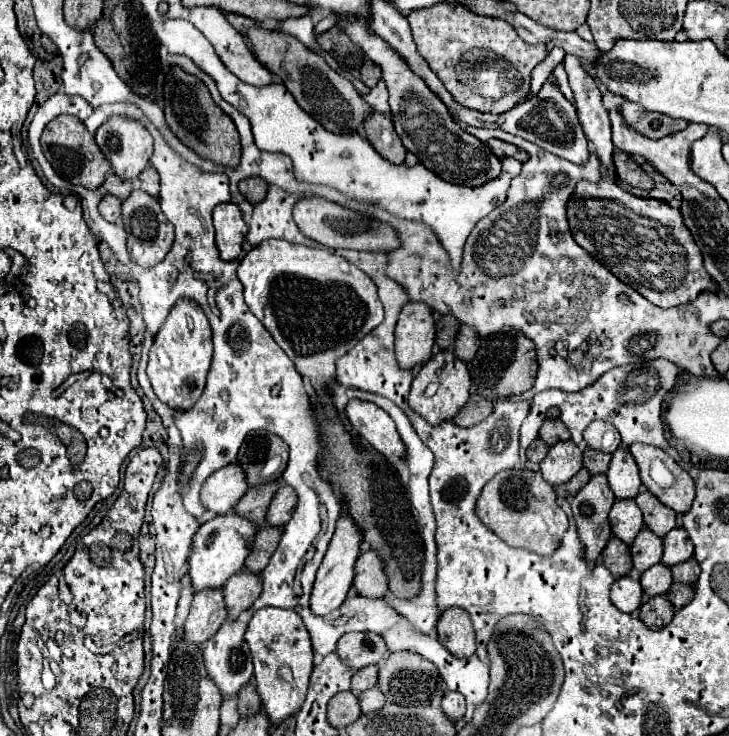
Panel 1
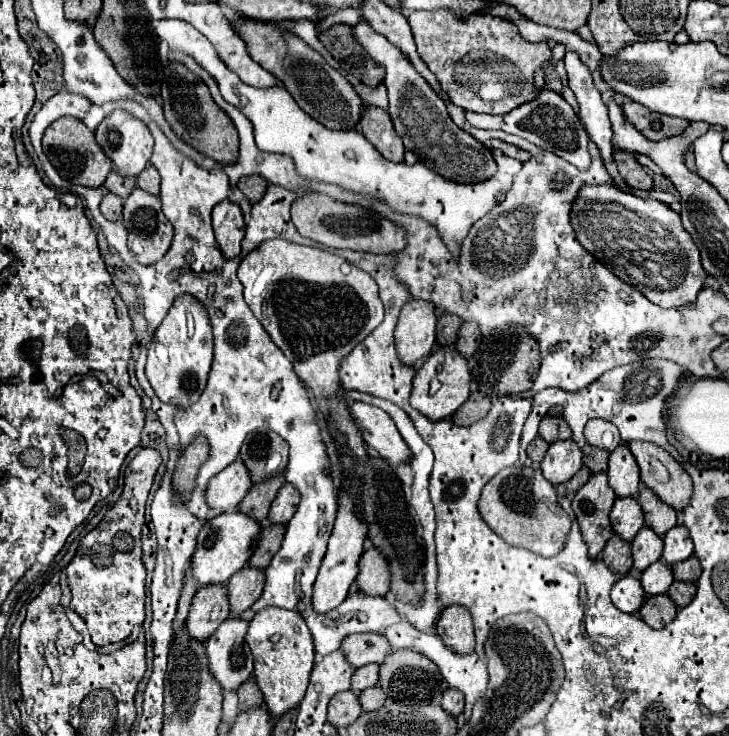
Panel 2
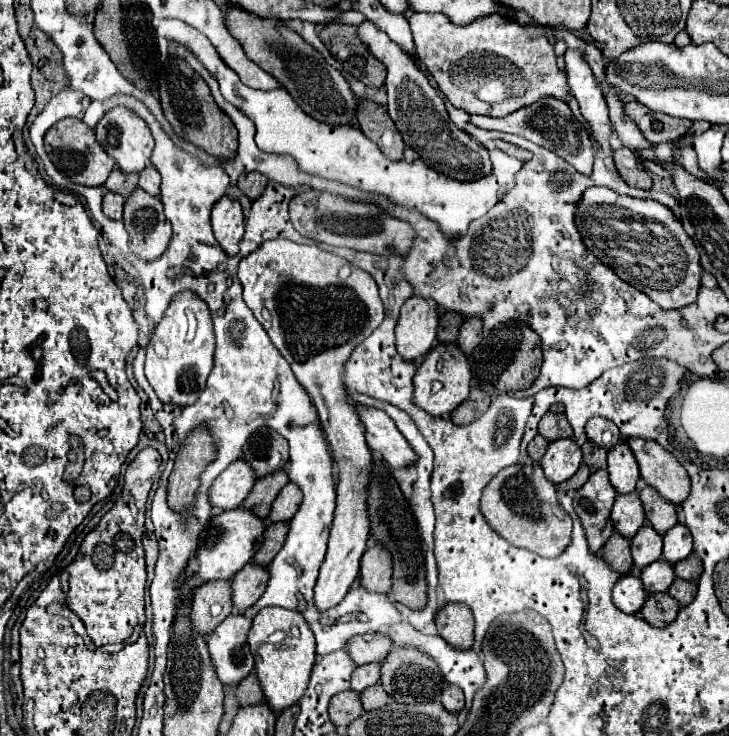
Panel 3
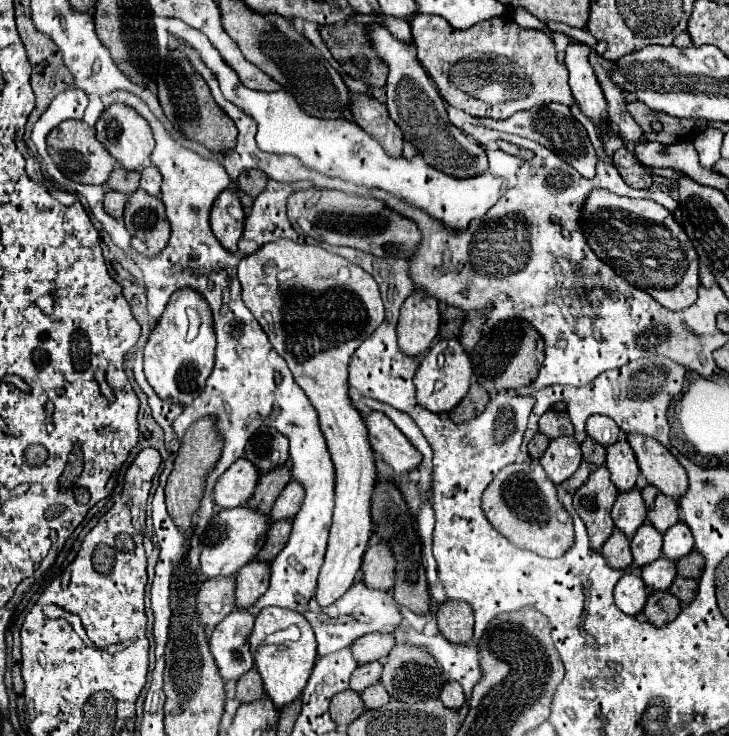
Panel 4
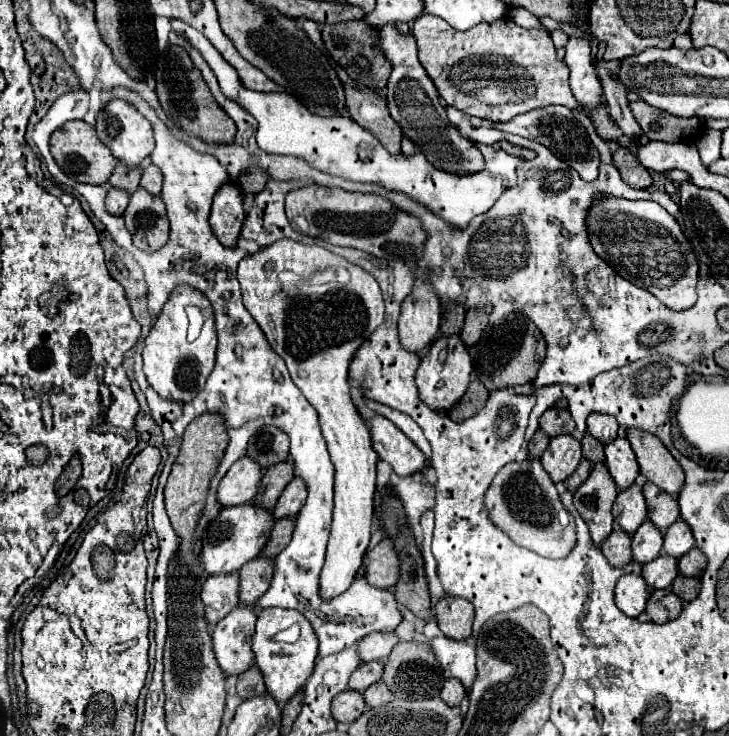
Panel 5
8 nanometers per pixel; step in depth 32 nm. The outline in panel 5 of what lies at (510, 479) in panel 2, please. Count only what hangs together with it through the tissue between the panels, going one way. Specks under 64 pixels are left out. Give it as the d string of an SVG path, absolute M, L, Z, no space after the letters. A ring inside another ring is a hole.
M538 458L512 462L500 468L484 502L492 522L500 526L518 546L524 546L544 558L566 558L576 546L574 518L560 502L558 490Z

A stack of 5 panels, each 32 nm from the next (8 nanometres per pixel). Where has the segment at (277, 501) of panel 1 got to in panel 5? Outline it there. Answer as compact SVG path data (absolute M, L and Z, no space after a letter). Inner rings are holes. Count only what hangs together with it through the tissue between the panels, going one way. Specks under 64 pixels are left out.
M296 476L296 478L284 488L284 492L280 494L276 508L272 510L274 518L276 518L276 520L278 520L278 518L286 518L286 516L288 516L288 518L294 518L294 516L300 512L300 508L304 506L306 496L308 496L308 490L306 490L304 480L298 480L298 476Z

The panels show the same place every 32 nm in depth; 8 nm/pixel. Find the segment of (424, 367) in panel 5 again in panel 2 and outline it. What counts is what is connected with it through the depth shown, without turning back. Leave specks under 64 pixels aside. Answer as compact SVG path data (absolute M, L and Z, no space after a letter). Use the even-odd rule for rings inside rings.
M440 346L436 352L432 352L424 364L418 368L416 376L414 376L414 388L412 388L412 396L410 396L410 404L420 410L422 414L426 414L430 420L442 420L442 418L450 418L470 396L470 370L466 364L466 358L454 348L454 346ZM432 374L436 374L436 378L440 380L442 388L430 396L428 388L432 382Z

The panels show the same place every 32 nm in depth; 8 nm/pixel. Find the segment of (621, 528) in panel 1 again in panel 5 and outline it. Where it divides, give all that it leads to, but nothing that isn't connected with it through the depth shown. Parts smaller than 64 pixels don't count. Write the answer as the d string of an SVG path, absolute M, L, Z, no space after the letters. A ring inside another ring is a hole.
M636 482L616 496L612 514L620 528L628 534L634 534L636 528L646 520L646 500L642 496L642 488Z

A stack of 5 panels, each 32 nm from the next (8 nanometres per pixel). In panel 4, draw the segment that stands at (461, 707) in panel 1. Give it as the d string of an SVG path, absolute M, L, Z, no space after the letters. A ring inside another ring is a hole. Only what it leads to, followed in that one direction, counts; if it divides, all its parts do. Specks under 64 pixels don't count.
M446 682L446 686L442 688L442 694L440 694L440 698L444 700L444 704L448 706L448 708L460 708L462 704L464 704L464 690L460 688L460 684L456 684L456 682Z

